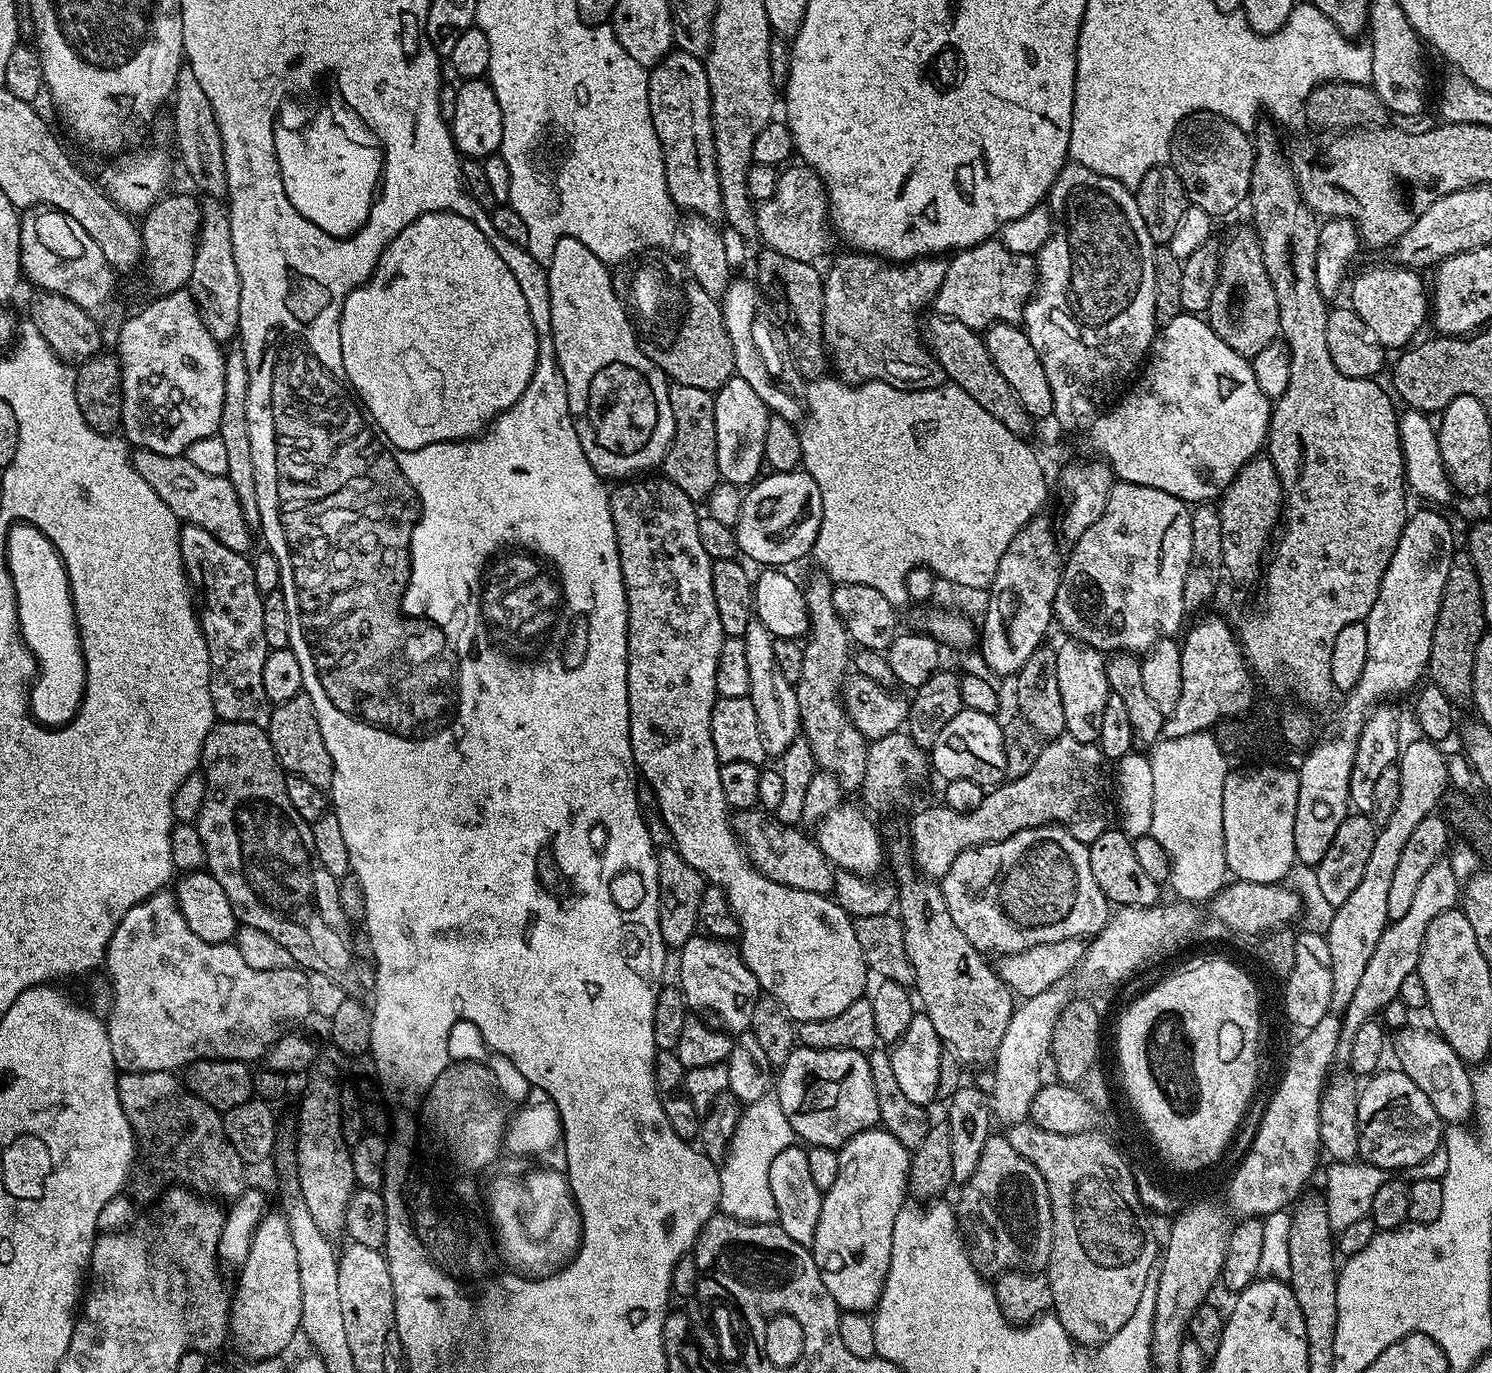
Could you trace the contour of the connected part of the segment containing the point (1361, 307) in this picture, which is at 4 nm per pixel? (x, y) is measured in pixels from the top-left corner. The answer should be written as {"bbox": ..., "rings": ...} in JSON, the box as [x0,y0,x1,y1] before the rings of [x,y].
{"bbox":[1350,266,1430,350],"rings":[[[1395,266],[1396,268],[1368,268],[1356,281],[1352,284],[1352,300],[1350,307],[1356,311],[1358,318],[1362,318],[1362,322],[1366,322],[1366,326],[1370,326],[1370,334],[1374,334],[1374,338],[1378,338],[1378,342],[1385,350],[1400,350],[1409,343],[1408,339],[1423,326],[1424,320],[1430,316],[1430,292],[1424,288],[1424,280],[1419,271],[1405,268],[1403,266]]]}

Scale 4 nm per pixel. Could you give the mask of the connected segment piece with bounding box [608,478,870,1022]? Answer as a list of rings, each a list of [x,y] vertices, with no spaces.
[[[632,478],[627,482],[620,482],[615,489],[611,489],[608,501],[612,511],[614,522],[614,534],[618,542],[618,558],[622,566],[622,578],[626,586],[626,598],[628,599],[628,709],[630,710],[630,746],[632,757],[636,763],[639,775],[643,783],[648,784],[656,795],[656,807],[662,810],[662,818],[666,826],[670,826],[672,844],[676,852],[682,854],[694,870],[698,870],[709,885],[715,886],[728,893],[728,904],[733,914],[740,922],[740,934],[738,947],[740,957],[746,962],[746,966],[758,978],[761,989],[772,999],[779,1002],[784,1012],[793,1022],[805,1020],[825,1020],[826,1018],[838,1018],[842,1010],[854,1006],[869,991],[870,973],[868,963],[862,958],[862,946],[858,946],[858,934],[853,917],[849,916],[835,899],[828,896],[819,896],[806,890],[798,890],[790,886],[782,886],[770,878],[766,878],[748,861],[744,852],[744,845],[740,843],[736,833],[732,830],[732,816],[726,802],[726,794],[722,794],[722,778],[720,777],[721,762],[716,757],[714,750],[714,738],[710,730],[710,718],[712,707],[718,699],[716,694],[716,671],[718,670],[718,654],[722,650],[722,642],[726,639],[722,630],[722,622],[718,622],[718,606],[714,606],[714,586],[712,585],[712,559],[702,550],[702,541],[698,539],[698,522],[700,516],[696,512],[697,505],[674,482],[666,478],[660,480],[640,480],[644,478]]]

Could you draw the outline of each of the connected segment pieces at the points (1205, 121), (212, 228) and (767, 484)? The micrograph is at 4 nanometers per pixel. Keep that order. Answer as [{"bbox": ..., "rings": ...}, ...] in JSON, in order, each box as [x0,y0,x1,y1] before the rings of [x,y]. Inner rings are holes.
[{"bbox":[1168,111,1255,218],"rings":[[[1205,111],[1184,117],[1172,135],[1168,155],[1171,168],[1182,178],[1189,205],[1206,210],[1213,218],[1234,211],[1249,199],[1255,157],[1254,140],[1249,133],[1216,112]]]},{"bbox":[190,202,240,342],"rings":[[[216,202],[203,205],[196,233],[196,253],[190,291],[206,330],[217,342],[235,341],[240,330],[240,279],[234,266],[234,246],[230,238],[230,218]]]},{"bbox":[734,470,822,566],"rings":[[[803,470],[772,472],[761,475],[743,493],[734,525],[736,546],[759,566],[788,566],[784,564],[792,564],[811,553],[821,526],[822,494],[818,482]]]}]

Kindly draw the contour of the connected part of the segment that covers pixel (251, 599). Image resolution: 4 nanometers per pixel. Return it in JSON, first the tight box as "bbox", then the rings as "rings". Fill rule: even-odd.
{"bbox":[180,524,273,729],"rings":[[[184,524],[180,529],[180,557],[182,558],[185,569],[192,570],[192,568],[196,568],[197,574],[200,575],[200,588],[204,591],[204,605],[199,605],[198,615],[200,617],[200,629],[204,631],[204,637],[208,639],[210,666],[212,667],[210,670],[210,698],[212,699],[212,705],[214,706],[217,717],[221,721],[233,720],[234,722],[242,722],[243,724],[257,724],[259,728],[267,729],[270,718],[272,717],[273,705],[269,704],[266,698],[266,689],[262,686],[262,666],[266,666],[266,658],[270,649],[266,642],[266,634],[262,631],[264,596],[261,595],[258,586],[255,585],[253,561],[245,553],[235,552],[226,546],[222,546],[222,542],[218,542],[218,538],[214,538],[214,534],[210,534],[193,524]]]}

